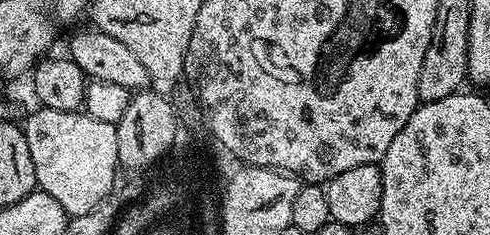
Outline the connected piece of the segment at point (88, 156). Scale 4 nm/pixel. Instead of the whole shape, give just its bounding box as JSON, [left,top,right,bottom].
[22,107,121,218]

